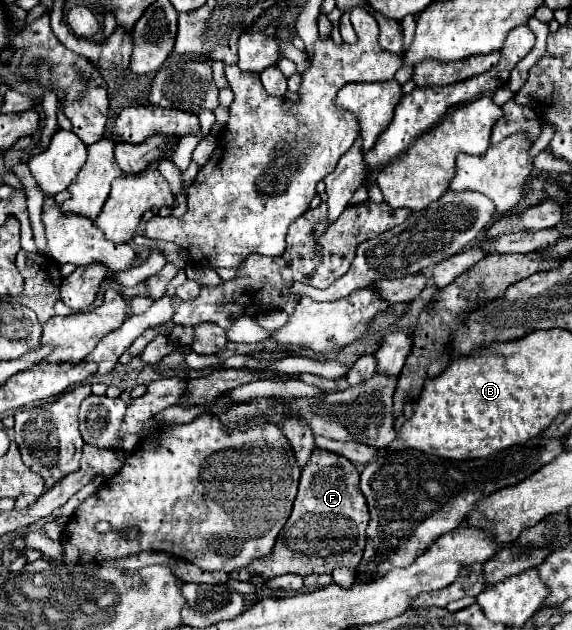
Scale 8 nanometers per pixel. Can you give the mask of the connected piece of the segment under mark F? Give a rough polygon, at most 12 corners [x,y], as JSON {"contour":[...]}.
{"contour":[[315,447],[271,555],[229,577],[355,569],[357,467]]}

